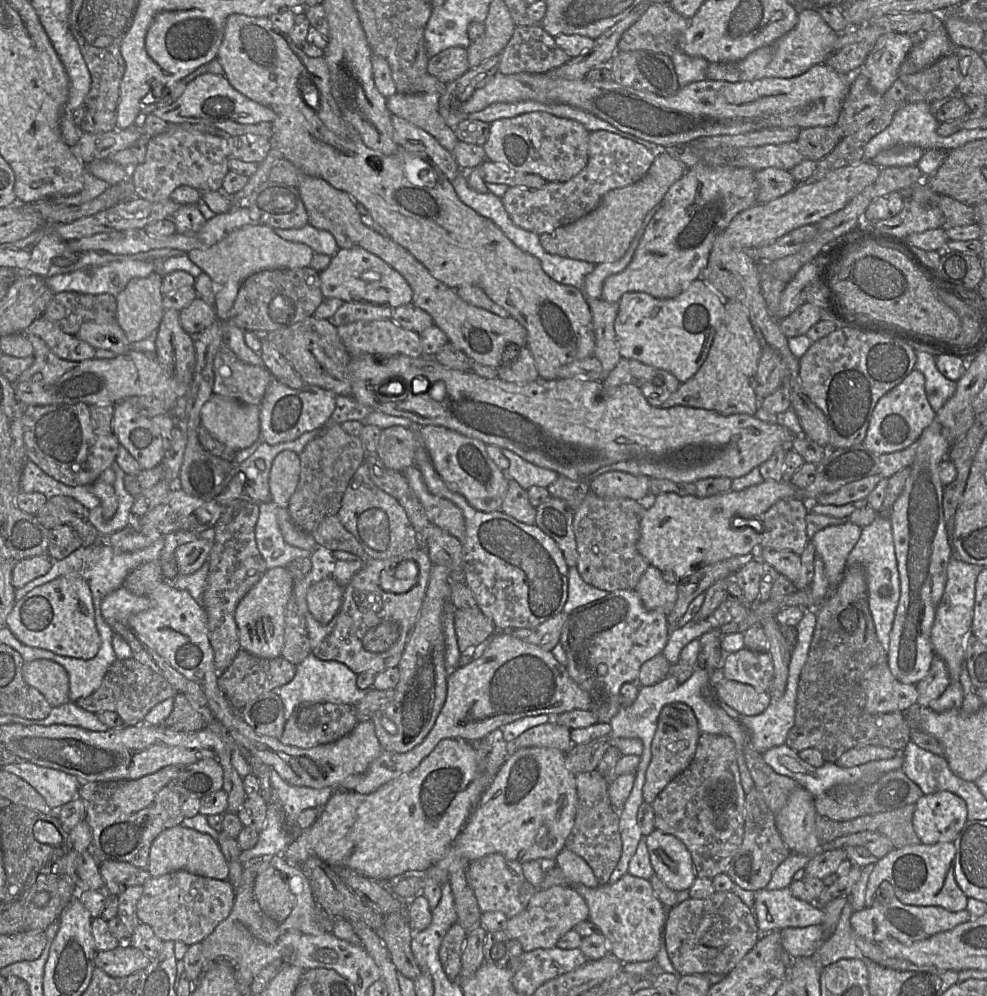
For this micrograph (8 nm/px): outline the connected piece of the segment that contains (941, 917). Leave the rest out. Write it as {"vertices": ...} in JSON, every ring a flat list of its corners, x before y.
{"vertices":[[887,881,879,885,875,894,872,906,854,911,850,917,850,924,855,933,869,942,881,943,888,939,895,939,901,943,919,942,971,920,967,909,952,912,937,906,903,904,896,898,893,887]]}

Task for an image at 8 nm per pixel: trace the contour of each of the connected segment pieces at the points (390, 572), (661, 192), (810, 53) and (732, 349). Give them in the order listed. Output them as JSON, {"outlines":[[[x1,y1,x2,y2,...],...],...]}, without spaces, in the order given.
{"outlines":[[[403,560,391,565,380,574,379,583,386,592,402,594,409,591,417,582,418,566,413,560]],[[666,150,655,155,646,175,638,182,607,192,598,207,581,219,540,235,540,243,550,254,593,264,616,262,630,247,647,213,659,204,669,188,687,171,685,165]],[[817,9,803,10,799,12,796,26,773,44,761,47,736,62,710,63,706,70,706,79,734,83,799,76,812,66,824,63,833,54,833,46,839,34,828,26]],[[725,301,724,317,716,331,704,363,693,377,671,394,662,408,684,406,715,411,721,415,755,415,759,400,755,393,756,373,762,354,745,307,737,301]]]}

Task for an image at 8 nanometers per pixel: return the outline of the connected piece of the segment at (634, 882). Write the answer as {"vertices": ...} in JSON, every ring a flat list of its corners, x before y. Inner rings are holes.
{"vertices":[[558,867,545,873,539,889,553,886,571,887,586,902,588,921,593,923,605,937,608,955,622,964,653,961,661,947,662,929,665,923,665,906,655,896,649,880,624,874,615,883,594,888,583,884,571,884]]}

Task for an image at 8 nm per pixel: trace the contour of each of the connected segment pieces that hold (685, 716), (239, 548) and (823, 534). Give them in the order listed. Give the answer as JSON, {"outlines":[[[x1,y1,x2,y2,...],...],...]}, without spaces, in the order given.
{"outlines":[[[674,702,662,707,651,742,651,760,645,773,643,800,651,804,657,795,691,763,700,736,697,720,685,703]],[[244,493,222,507,222,513,212,527,214,537,207,559,209,568,202,606,207,615,208,638,214,653,214,665,219,673,227,669,241,649,235,622,236,607,268,569,255,540,254,528,259,516,259,504]],[[847,521,844,524,827,526,810,539,824,562,830,588,836,588,840,584,847,568,848,556,860,538,861,529]]]}

